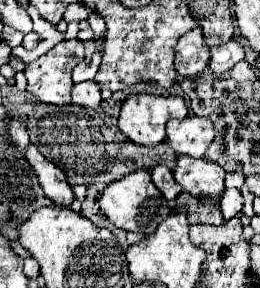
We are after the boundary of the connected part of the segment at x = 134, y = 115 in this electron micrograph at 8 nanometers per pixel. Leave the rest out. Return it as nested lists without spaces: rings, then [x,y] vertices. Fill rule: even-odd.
[[[130,95],[122,103],[120,131],[136,145],[158,145],[166,139],[168,119],[184,119],[188,107],[182,97]]]

